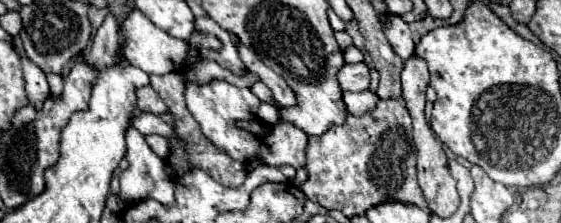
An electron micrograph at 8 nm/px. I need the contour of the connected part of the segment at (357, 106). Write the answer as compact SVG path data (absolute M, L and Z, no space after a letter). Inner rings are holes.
M366 90L366 92L344 92L344 102L346 102L348 114L362 116L362 114L370 112L378 104L378 100L380 98L370 90Z

